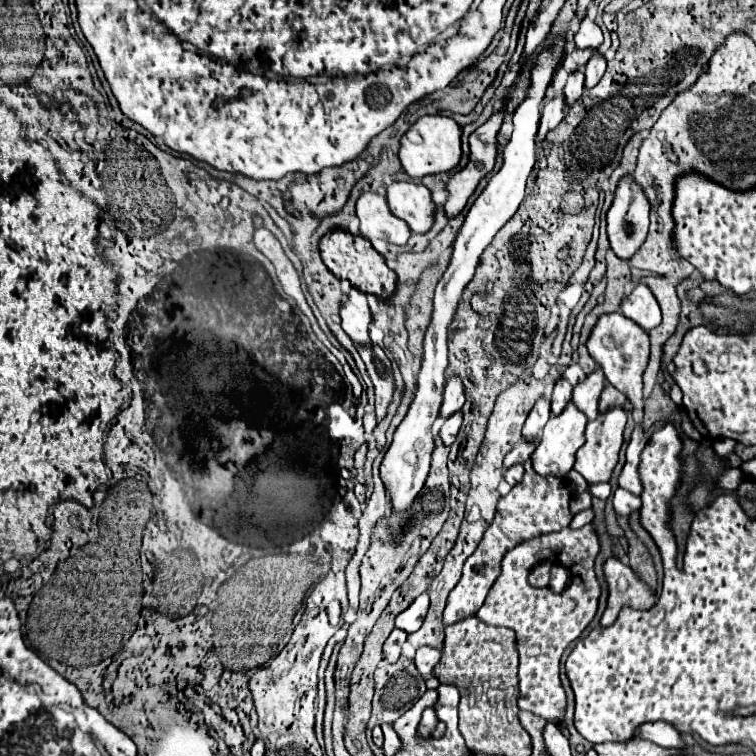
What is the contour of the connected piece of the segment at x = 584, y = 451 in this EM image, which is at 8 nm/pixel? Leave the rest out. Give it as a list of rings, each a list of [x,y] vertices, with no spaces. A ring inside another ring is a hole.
[[[613,407],[587,425],[585,443],[577,451],[573,469],[579,471],[589,485],[609,481],[623,445],[625,421],[625,411]]]

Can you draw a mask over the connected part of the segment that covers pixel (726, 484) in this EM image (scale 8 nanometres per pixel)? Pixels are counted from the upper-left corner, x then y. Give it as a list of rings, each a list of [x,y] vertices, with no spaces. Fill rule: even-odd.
[[[727,469],[725,475],[719,477],[719,487],[727,489],[727,491],[735,491],[735,489],[739,489],[743,479],[745,479],[745,475],[741,473],[741,469]]]

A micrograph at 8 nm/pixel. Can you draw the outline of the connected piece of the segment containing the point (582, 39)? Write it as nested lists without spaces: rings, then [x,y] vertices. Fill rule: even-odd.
[[[585,17],[581,21],[581,25],[579,25],[577,35],[575,35],[577,49],[593,49],[593,51],[597,51],[601,43],[603,43],[603,33],[601,33],[599,25],[593,19]]]

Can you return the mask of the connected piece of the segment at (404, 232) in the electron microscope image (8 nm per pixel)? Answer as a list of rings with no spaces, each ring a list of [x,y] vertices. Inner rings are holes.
[[[363,193],[359,197],[357,217],[361,221],[361,235],[369,241],[381,239],[385,243],[405,245],[411,237],[407,223],[389,211],[387,199],[379,193]]]

